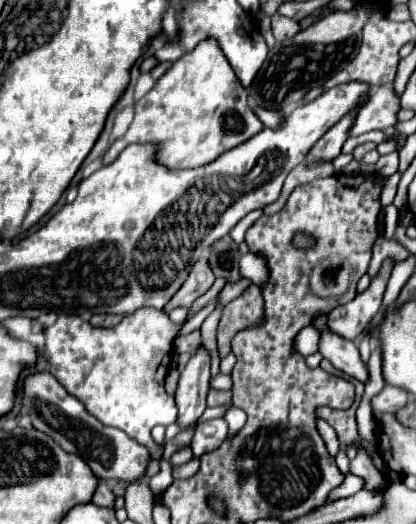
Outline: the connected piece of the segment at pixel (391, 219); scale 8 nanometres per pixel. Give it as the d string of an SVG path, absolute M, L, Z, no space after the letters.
M386 206L382 216L382 236L392 238L396 232L396 226L398 226L398 210L394 206Z

